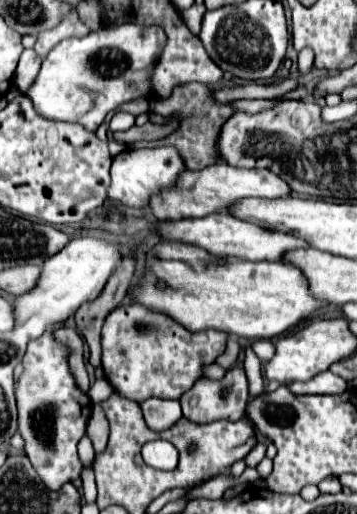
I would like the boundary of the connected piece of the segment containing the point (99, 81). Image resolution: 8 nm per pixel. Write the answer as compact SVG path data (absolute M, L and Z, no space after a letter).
M137 23L107 25L85 37L65 39L43 59L39 77L27 95L43 117L81 123L89 131L97 131L109 111L149 93L147 79L165 43L165 31L159 25Z

